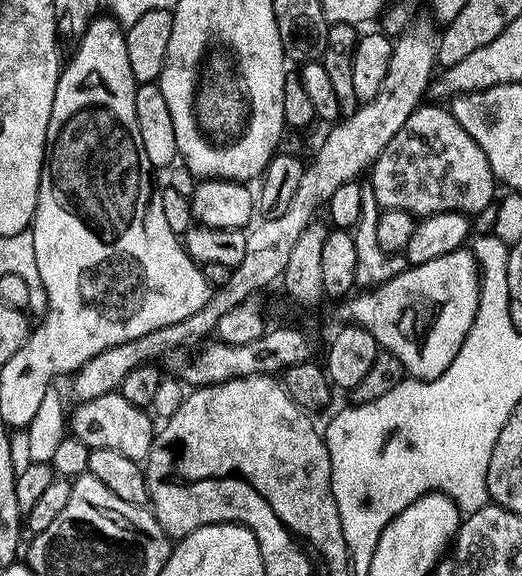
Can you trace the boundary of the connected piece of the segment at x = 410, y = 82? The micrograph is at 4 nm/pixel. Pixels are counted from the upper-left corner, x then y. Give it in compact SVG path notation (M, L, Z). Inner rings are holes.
M422 22L410 27L403 35L395 37L392 46L390 67L386 70L386 79L382 82L382 90L370 100L365 100L356 111L345 115L339 122L333 123L327 130L328 137L320 144L316 157L307 161L302 182L298 182L298 191L294 194L294 202L278 218L257 219L247 229L246 255L236 268L227 273L228 285L209 295L206 306L198 310L198 314L190 314L190 318L182 318L182 322L174 322L174 326L162 326L158 330L150 330L150 334L142 334L142 338L134 338L125 344L114 346L110 350L100 350L100 353L90 362L86 362L75 373L72 392L77 401L93 400L107 392L115 392L120 387L122 378L130 374L138 365L153 361L168 350L188 350L201 342L207 341L218 326L218 318L222 314L230 314L234 306L243 300L251 300L263 288L279 281L286 270L286 262L294 251L302 230L317 219L316 211L323 209L328 200L338 190L338 186L359 181L360 175L367 173L373 162L386 150L390 138L402 130L406 118L421 107L428 93L428 86L438 68L436 58L437 33L431 32ZM200 340L200 341L199 341ZM197 343L197 344L196 344ZM192 344L192 345L191 345Z

